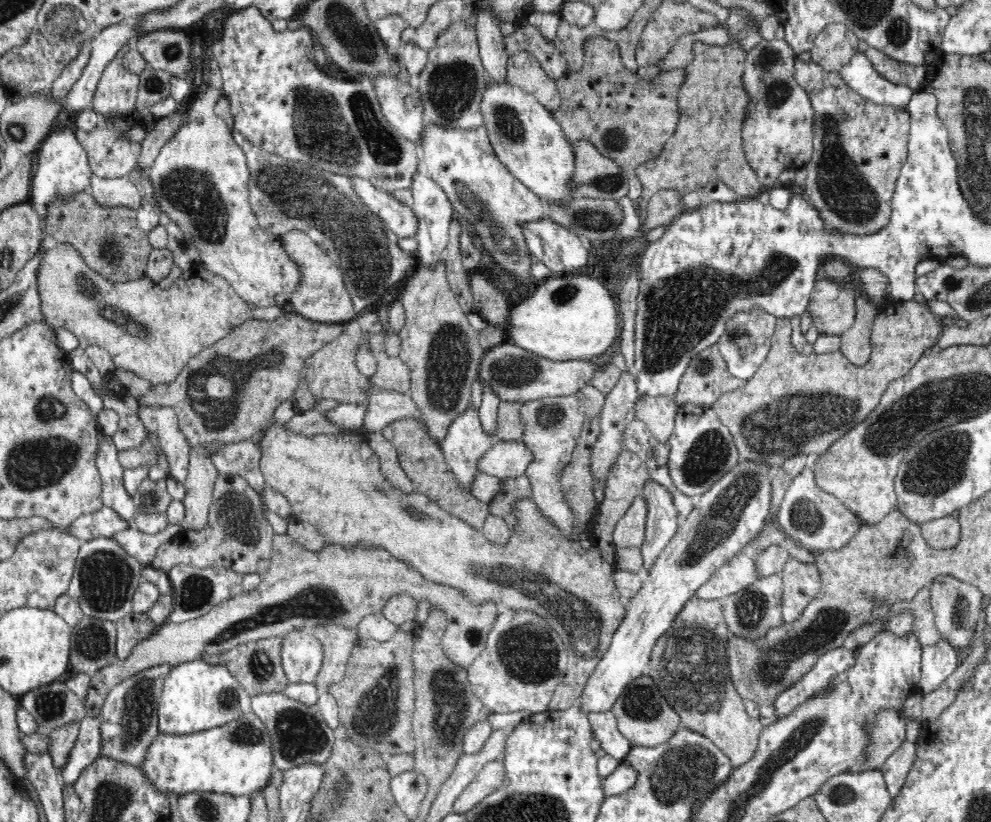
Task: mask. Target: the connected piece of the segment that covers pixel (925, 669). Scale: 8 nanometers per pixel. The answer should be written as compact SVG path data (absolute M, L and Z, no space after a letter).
M940 636L940 640L936 640L936 644L922 646L921 676L918 684L920 692L928 693L936 690L959 667L960 661L954 649L943 636Z

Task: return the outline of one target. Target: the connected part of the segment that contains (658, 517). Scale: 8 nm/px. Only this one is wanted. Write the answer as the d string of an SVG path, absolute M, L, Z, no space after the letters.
M650 478L644 483L642 493L648 505L645 524L646 538L640 547L642 561L644 561L641 574L645 576L660 556L660 552L668 547L670 540L679 530L680 517L668 488L658 482L652 482Z

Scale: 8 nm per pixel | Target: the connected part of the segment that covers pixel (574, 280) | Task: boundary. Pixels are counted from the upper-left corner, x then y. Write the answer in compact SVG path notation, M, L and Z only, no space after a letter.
M585 273L564 277L550 276L539 283L532 296L509 308L506 340L538 356L555 361L593 359L616 344L620 336L620 313L614 299L614 290L603 279Z

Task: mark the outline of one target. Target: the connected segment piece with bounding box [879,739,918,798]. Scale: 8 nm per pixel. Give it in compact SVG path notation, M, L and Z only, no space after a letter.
M907 739L885 760L885 763L879 768L883 774L887 791L891 798L896 798L900 794L906 782L906 776L910 768L914 766L918 758L918 745L916 742L910 742Z

